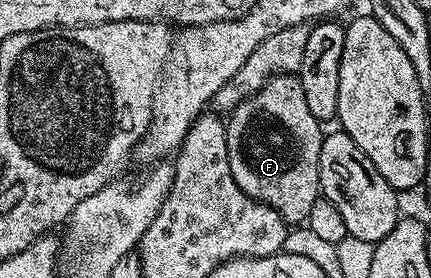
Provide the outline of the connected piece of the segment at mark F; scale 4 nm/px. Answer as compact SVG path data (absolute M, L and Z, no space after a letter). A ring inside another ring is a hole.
M300 75L271 76L260 92L235 105L225 127L231 178L235 178L243 194L274 208L289 226L304 225L311 214L311 206L321 196L319 150L323 139L322 121L311 114L304 102L285 97L300 98L302 94ZM265 96L277 96L270 108Z

